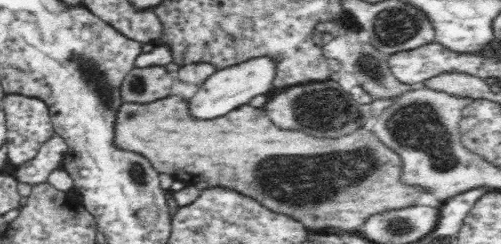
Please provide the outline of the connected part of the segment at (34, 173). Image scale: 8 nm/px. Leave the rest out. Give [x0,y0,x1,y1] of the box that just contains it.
[16,133,68,187]

